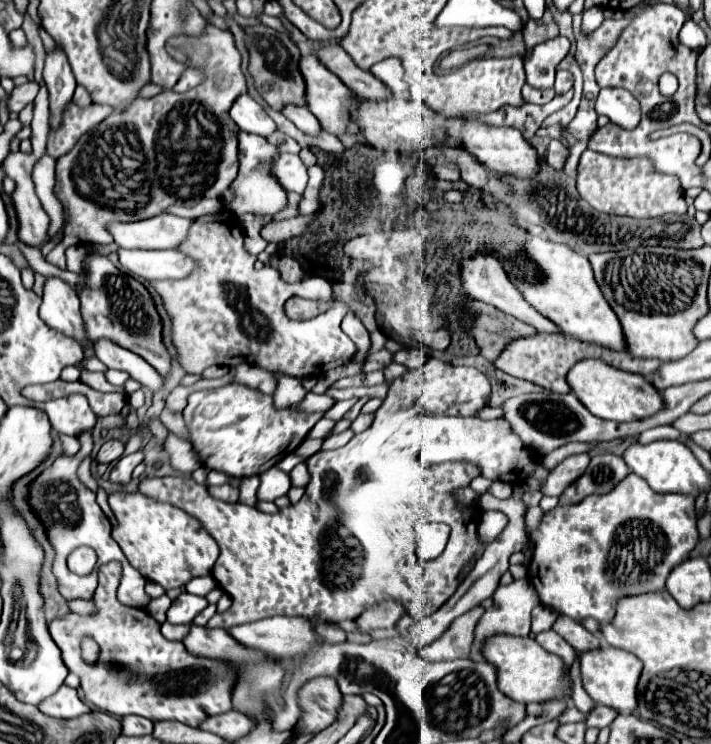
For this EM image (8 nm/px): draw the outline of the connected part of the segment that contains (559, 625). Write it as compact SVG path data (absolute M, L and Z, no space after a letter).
M559 616L553 624L553 630L579 652L597 650L601 646L599 638L595 638L589 630L585 630L585 626L581 622L575 622L567 616Z

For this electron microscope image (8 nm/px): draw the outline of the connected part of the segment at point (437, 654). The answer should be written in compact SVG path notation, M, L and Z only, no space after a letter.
M475 606L469 612L465 612L463 616L459 616L439 640L435 640L433 644L419 650L421 656L425 660L467 658L471 642L473 642L473 630L475 630L479 618L483 616L483 612L485 612L483 606Z

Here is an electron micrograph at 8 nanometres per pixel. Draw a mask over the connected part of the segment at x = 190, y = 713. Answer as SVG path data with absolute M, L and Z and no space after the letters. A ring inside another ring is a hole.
M101 584L95 590L93 604L97 608L93 614L69 612L61 618L51 620L49 634L53 642L59 646L59 650L63 652L63 662L67 664L67 668L81 678L81 688L85 692L85 698L91 704L95 704L99 710L115 714L115 716L137 714L137 716L149 718L151 722L177 720L187 726L199 726L205 718L229 712L233 708L231 696L239 680L237 666L225 660L211 660L211 658L189 654L189 650L181 642L171 642L163 638L159 630L159 622L155 622L145 609L119 604L117 594L101 594ZM85 636L93 638L99 644L99 658L93 664L81 658L81 642Z

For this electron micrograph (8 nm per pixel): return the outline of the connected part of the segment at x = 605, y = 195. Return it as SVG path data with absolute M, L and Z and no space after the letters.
M585 150L577 170L577 190L595 210L631 218L657 218L663 214L685 214L687 204L683 200L683 188L675 176L663 176L653 172L647 158L615 160L591 150Z

